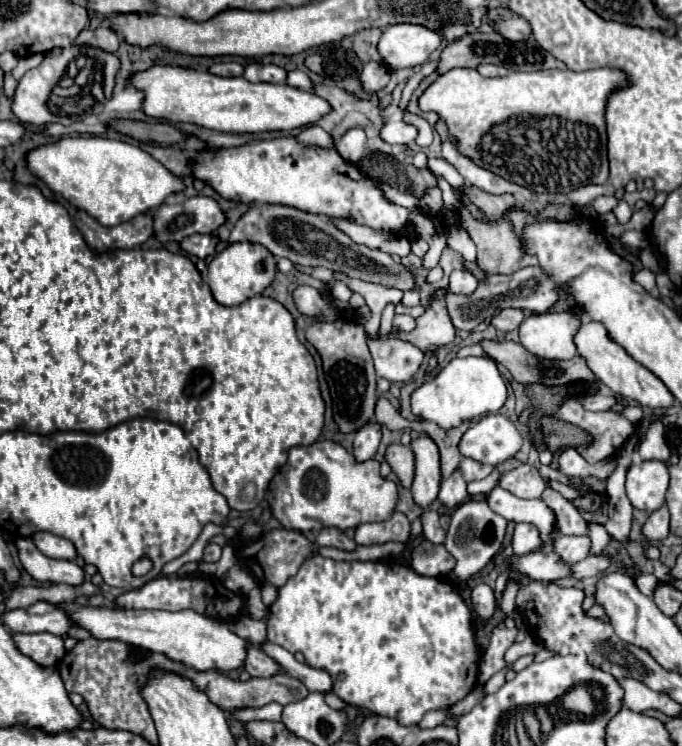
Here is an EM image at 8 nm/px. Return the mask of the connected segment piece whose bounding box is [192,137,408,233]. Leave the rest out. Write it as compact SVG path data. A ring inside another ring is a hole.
M294 137L290 139L272 139L272 141L258 141L254 145L240 145L240 147L220 147L214 153L202 151L198 159L192 161L194 177L210 183L224 199L250 203L278 203L296 207L308 213L318 213L326 217L346 217L354 223L368 225L372 229L382 229L390 233L398 233L408 223L408 211L404 207L392 205L382 191L376 187L376 181L364 177L356 165L346 163L336 149L318 149L318 147L304 147Z

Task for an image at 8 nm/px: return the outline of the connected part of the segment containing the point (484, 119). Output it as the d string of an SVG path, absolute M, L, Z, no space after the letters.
M450 69L420 95L420 111L434 111L446 121L450 139L458 151L470 157L482 169L504 177L510 183L528 187L536 193L570 193L590 183L604 183L608 179L606 159L606 123L604 107L610 91L624 87L626 75L616 69L592 71L512 71L500 79L486 79L476 69Z

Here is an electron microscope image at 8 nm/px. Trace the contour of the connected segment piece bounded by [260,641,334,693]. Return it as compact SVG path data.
M264 641L260 645L260 649L266 655L270 655L274 661L278 661L286 675L300 679L308 687L308 691L312 691L312 693L332 693L334 683L324 669L314 669L306 663L298 663L290 651L286 651L284 647L274 645L270 641Z

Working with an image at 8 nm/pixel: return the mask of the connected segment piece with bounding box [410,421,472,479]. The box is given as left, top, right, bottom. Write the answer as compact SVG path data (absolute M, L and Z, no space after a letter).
M414 421L414 423L410 423L410 427L414 431L420 431L424 435L428 435L438 445L440 459L442 459L442 477L444 479L448 475L452 475L452 471L458 469L458 465L460 465L458 443L460 443L460 437L466 433L466 429L470 429L470 425L472 425L472 421L464 421L456 429L440 429L432 421Z

